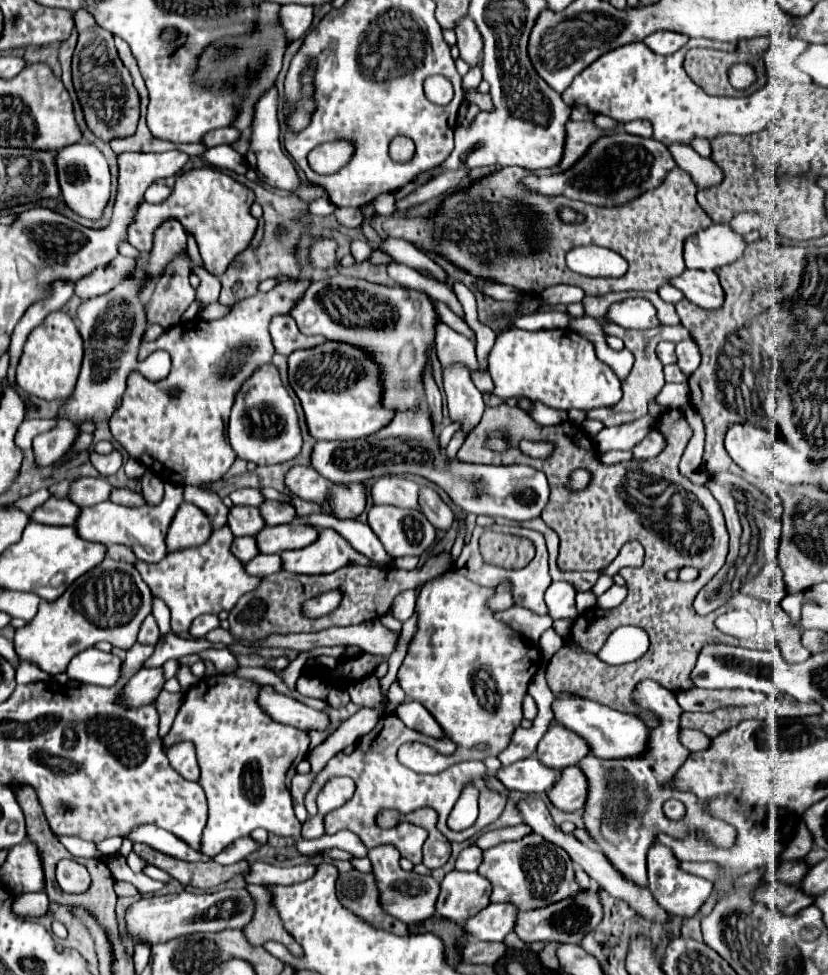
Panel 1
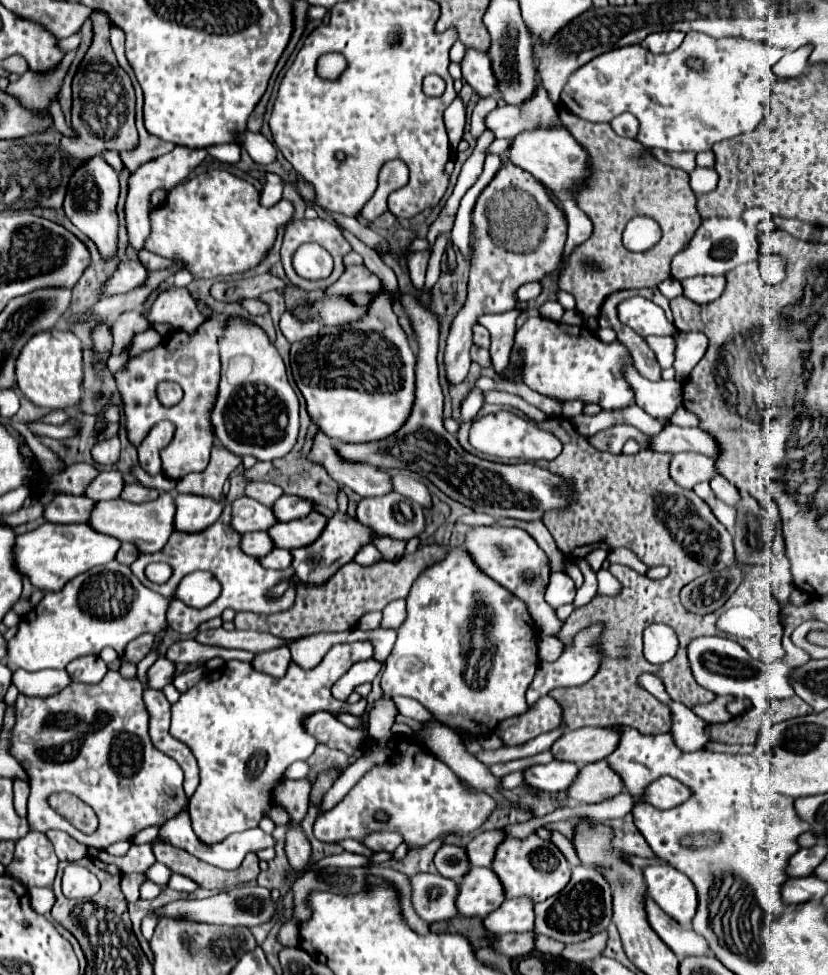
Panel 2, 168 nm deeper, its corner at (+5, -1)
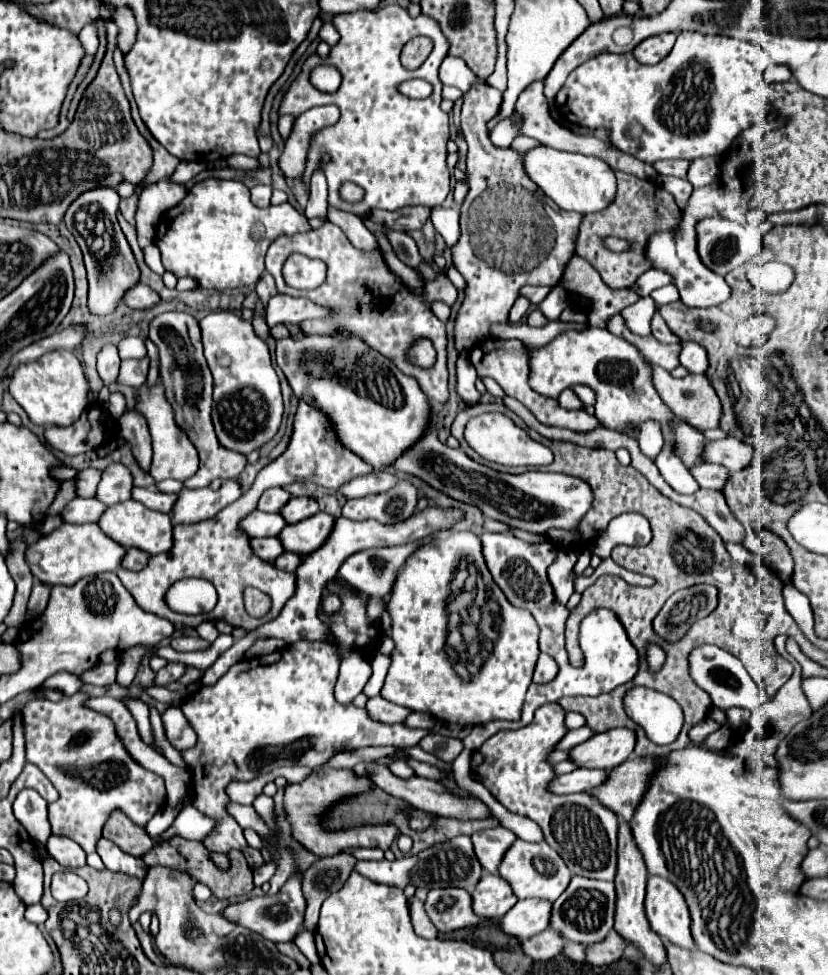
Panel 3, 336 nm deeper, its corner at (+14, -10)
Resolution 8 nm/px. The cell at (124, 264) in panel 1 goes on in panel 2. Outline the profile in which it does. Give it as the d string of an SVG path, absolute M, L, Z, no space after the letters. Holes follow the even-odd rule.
M125 260L119 262L117 272L113 274L113 278L109 278L103 290L107 294L125 294L143 286L145 280L147 280L147 268L135 260Z

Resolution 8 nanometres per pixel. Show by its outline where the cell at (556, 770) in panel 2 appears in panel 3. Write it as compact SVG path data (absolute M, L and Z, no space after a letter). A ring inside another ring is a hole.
M580 767L580 769L574 769L572 773L554 777L554 781L552 781L552 785L548 785L548 789L552 789L552 793L556 793L556 795L582 793L582 791L588 791L588 789L600 785L604 779L606 779L604 771Z

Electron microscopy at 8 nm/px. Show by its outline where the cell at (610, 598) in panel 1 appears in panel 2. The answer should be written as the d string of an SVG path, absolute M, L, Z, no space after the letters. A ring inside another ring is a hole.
M599 568L597 570L597 580L599 580L599 594L607 594L607 596L615 596L621 590L621 584L611 576L609 570Z

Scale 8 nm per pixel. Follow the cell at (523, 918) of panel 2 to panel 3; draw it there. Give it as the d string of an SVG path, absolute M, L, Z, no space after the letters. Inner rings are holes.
M524 899L518 901L504 917L500 917L500 929L516 937L518 941L524 941L544 929L548 929L548 919L550 919L550 901L540 901L540 899Z

